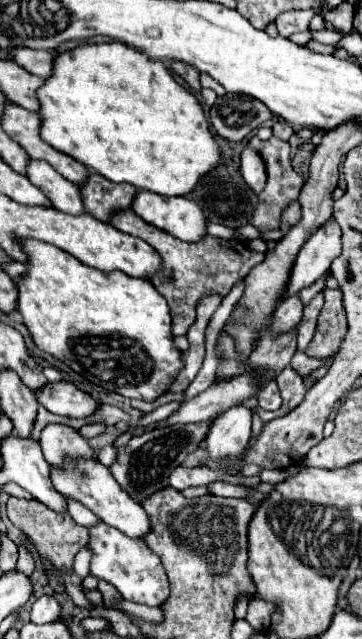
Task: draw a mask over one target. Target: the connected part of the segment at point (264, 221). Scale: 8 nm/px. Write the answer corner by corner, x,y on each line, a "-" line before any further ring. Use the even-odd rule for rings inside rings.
252,138
248,142
248,146
260,150
260,154
264,156
264,162
266,162
266,174
268,174
268,182
266,182
266,188
260,192
260,204
258,208
254,210
254,216
252,216
252,226
256,226
258,230
266,232
266,230
274,230
274,228
280,228
280,214
282,210
286,208
286,204
294,198
298,198
300,194
300,188
304,184
304,178
298,176
292,166
290,166
290,144
288,142
282,142
278,138
270,138
266,142
262,142
260,138

